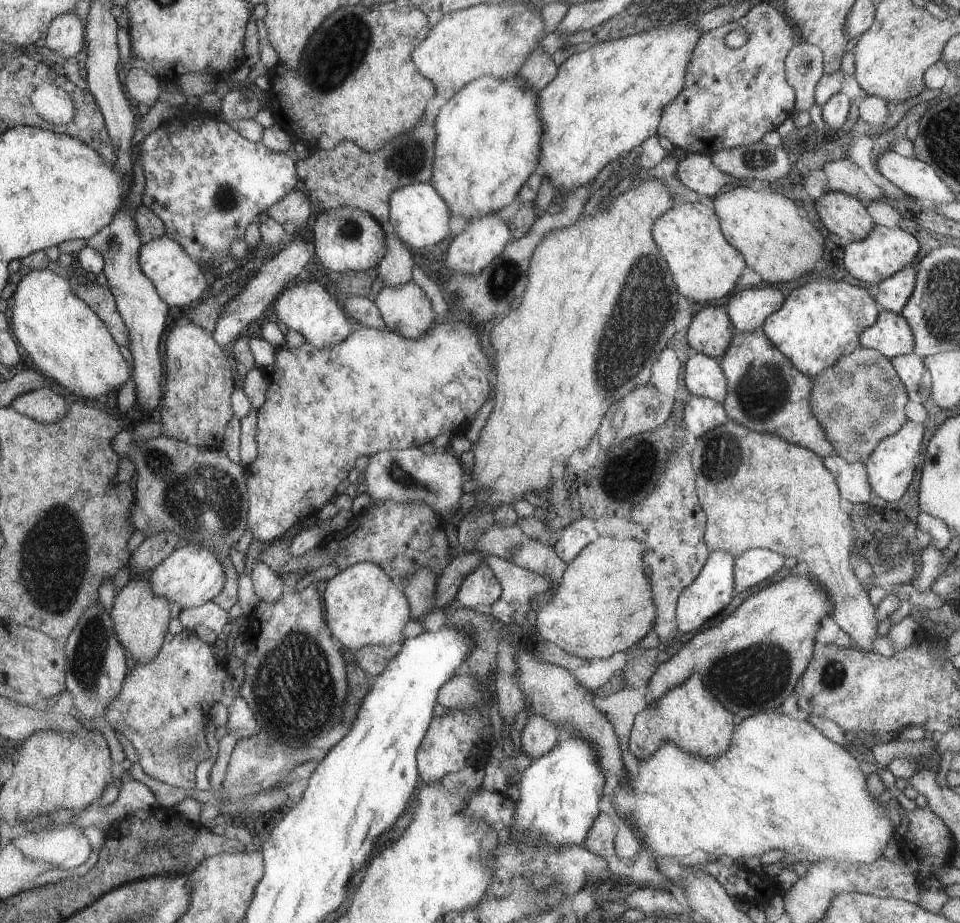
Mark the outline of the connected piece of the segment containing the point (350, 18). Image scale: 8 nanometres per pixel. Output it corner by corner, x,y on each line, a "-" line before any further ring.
393,1
381,3
375,6
364,7
362,4
339,6
334,10
317,29
311,34
310,40
307,41
306,48
302,50
302,58
299,61
299,66
296,69
286,67
283,63
278,63
271,70
269,70
270,87
267,92
267,106
266,108
271,113
274,122
277,123
285,132
291,134
295,141
304,143
309,151
316,149
333,149
339,141
349,141
361,147
364,151
374,153
379,150
387,141
390,141
394,136
402,132
411,130
419,120
423,117
423,110
429,98
433,98
436,90
433,90
434,83
429,82
430,79
425,78
422,74
417,72
418,67
414,65
410,54
414,48
423,42
429,30
429,23
427,18
413,8
413,5
397,6

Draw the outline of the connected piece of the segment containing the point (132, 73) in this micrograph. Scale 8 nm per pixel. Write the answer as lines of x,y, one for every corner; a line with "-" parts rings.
126,69
125,87
128,95
141,104
142,110
151,107
157,100
161,92
158,81
143,69

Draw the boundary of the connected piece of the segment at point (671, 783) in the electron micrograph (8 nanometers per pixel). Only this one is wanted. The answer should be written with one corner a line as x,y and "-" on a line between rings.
759,712
744,718
735,726
733,738
730,740
730,747
722,754
716,757
695,756
679,748
677,744
671,741
665,741
655,752
647,759
638,761
637,774
632,776
627,772
618,782
611,786
606,786
604,793
607,792
611,804
618,815
631,830
635,829
642,838
643,848
653,856
687,856
695,849
702,850
708,856
732,858
735,862
750,856
761,856
768,850
782,850
803,863
811,864
823,859
831,859
837,864
846,863
865,863
871,864
881,857
881,852
893,836
893,824
887,816
887,805
882,806
874,801
875,798
865,790
863,784
863,774
859,772
857,760
853,760
845,749
836,743
833,743
827,737
821,735
819,730
809,724
807,721
800,721
790,716
781,716
779,713
775,718
769,718
766,712

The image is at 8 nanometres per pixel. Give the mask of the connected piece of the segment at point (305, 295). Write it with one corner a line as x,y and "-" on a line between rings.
301,276
292,284
285,286
272,303
272,312
287,329
295,330
307,343
319,349
339,343
352,331
342,307
329,296
324,286
317,284
313,279

